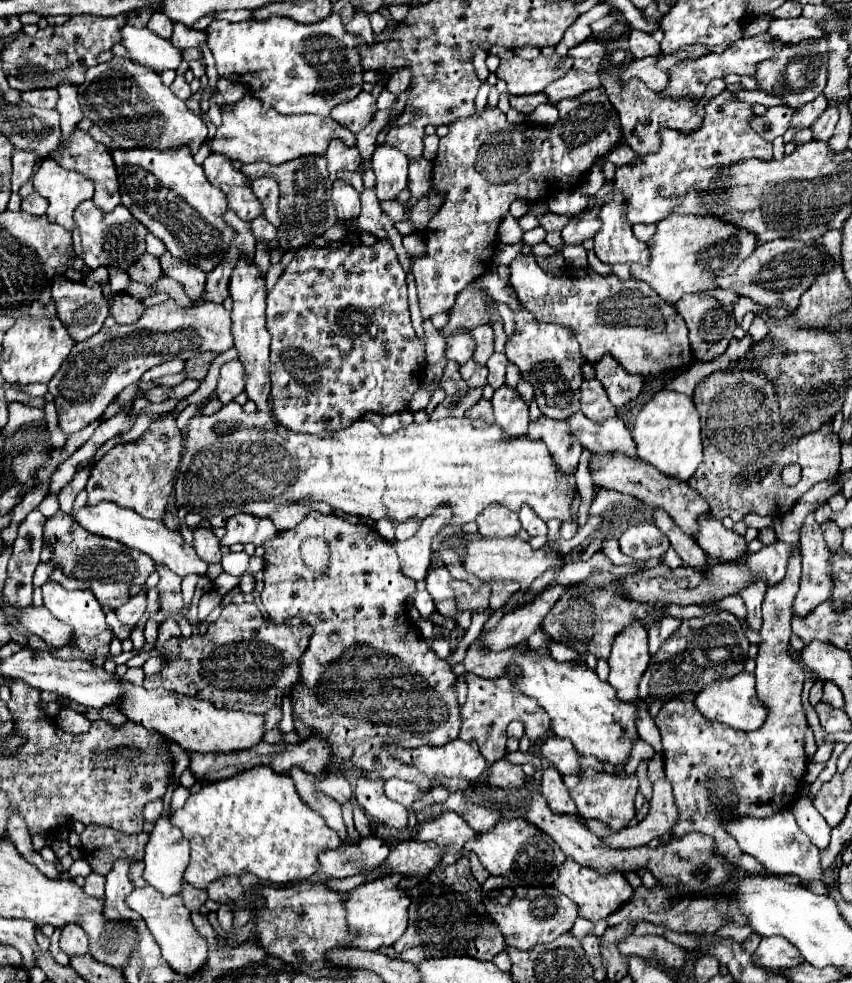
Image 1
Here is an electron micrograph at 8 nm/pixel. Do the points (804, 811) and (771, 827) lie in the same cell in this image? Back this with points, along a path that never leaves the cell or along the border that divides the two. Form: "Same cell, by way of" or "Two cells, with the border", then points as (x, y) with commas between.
Two cells, with the border (791, 807), (792, 814), (795, 816), (796, 824), (798, 824), (800, 830), (821, 851)

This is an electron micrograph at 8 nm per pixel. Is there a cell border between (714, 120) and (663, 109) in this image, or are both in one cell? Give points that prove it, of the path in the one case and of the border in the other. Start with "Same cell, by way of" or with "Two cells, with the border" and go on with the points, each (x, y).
Two cells, with the border (660, 137), (658, 132), (663, 127), (673, 128), (675, 131), (685, 133), (698, 129), (702, 125), (702, 120), (705, 116), (706, 102), (721, 94)

